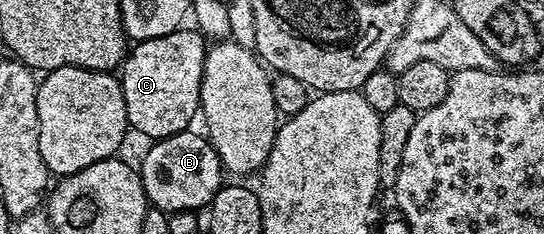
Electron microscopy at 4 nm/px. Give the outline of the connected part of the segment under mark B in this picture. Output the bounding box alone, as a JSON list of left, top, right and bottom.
[140,132,224,215]

